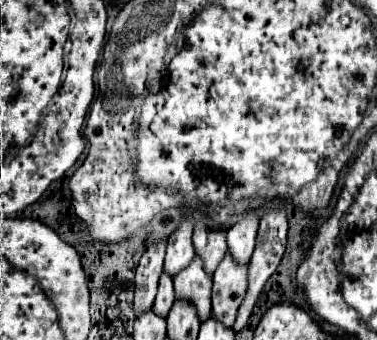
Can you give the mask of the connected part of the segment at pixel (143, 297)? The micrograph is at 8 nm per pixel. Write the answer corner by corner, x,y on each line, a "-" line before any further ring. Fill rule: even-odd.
161,239
149,245
141,257
141,263
135,273
135,301
133,301
135,313
141,313
141,309
151,309
153,305
155,293
157,293
157,281
163,271
165,243
167,241

